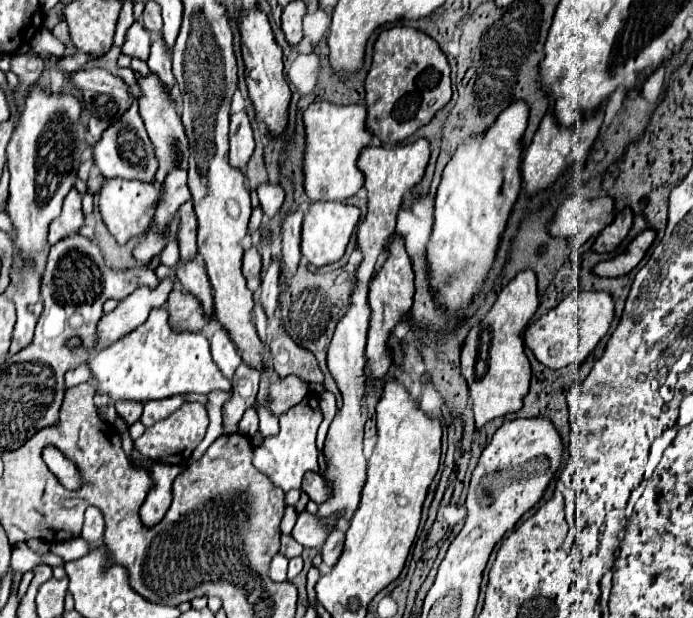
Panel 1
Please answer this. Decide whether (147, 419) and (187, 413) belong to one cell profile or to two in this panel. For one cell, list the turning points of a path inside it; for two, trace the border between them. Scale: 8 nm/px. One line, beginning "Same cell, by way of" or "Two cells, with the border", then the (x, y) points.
Two cells, with the border (146, 428), (152, 427), (157, 421), (164, 420), (164, 418), (170, 416), (172, 412), (175, 412), (185, 402)

